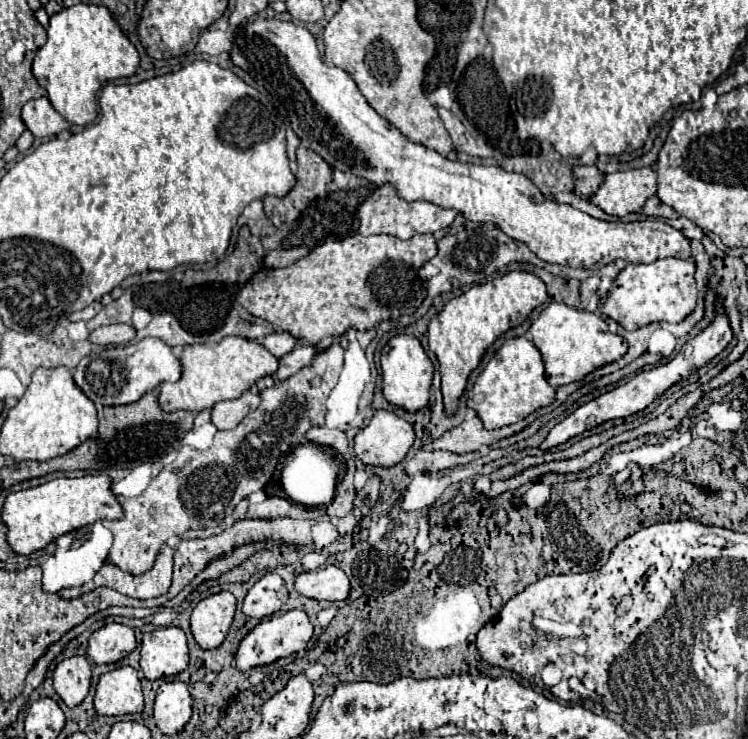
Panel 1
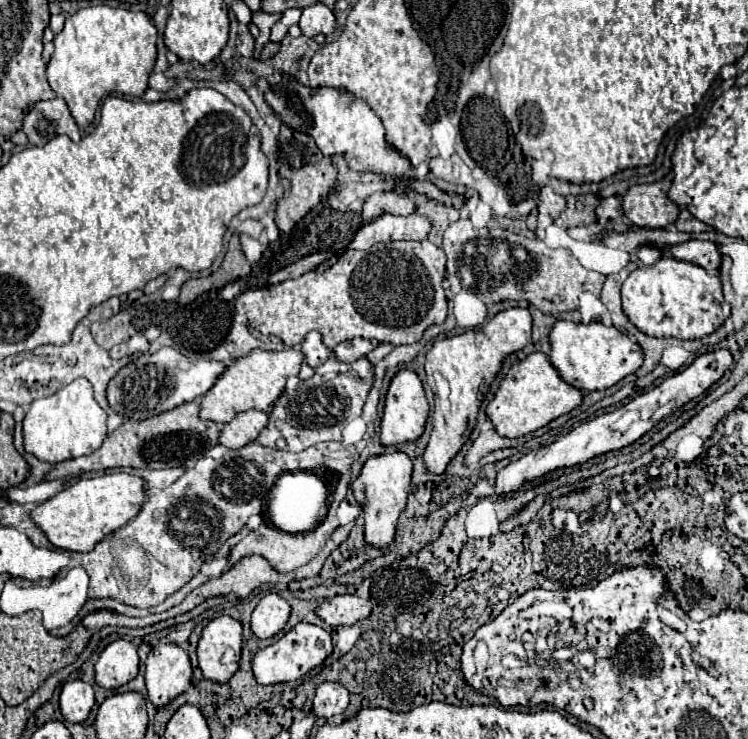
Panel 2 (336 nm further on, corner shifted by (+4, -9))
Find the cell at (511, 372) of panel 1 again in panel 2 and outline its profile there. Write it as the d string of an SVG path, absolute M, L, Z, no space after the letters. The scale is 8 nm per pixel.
M537 351L527 355L523 361L519 361L509 369L493 401L487 405L487 417L491 419L491 423L495 425L501 437L513 439L545 427L549 421L579 407L581 401L583 401L583 393L573 385L567 385L559 377L559 371L551 365L549 357Z

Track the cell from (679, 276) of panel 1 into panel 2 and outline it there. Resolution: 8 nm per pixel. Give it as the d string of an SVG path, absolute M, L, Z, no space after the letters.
M661 257L655 265L637 267L627 281L621 287L623 297L623 311L629 317L629 321L651 337L661 339L701 339L727 321L731 315L731 309L727 307L721 291L721 279L715 275L709 275L703 267Z

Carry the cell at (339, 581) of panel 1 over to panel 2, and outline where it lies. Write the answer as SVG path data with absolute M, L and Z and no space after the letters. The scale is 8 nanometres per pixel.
M335 595L333 599L321 601L317 615L327 625L355 625L371 615L373 605L367 599L355 595Z

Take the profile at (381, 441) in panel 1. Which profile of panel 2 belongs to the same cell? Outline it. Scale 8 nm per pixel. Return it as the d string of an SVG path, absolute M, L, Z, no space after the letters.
M395 451L389 455L377 455L365 461L361 475L351 485L355 499L363 509L367 545L387 547L393 543L399 515L405 511L407 497L411 491L411 469L413 469L411 459L401 451Z

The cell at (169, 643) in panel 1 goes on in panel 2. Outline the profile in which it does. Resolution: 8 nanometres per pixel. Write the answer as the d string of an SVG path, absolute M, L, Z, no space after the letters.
M157 645L147 657L147 691L153 705L163 707L191 687L191 663L179 645Z

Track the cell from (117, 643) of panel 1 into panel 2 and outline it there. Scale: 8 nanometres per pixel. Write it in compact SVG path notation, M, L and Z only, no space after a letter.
M117 639L105 647L95 663L95 681L103 689L117 689L137 677L139 655L131 641Z

